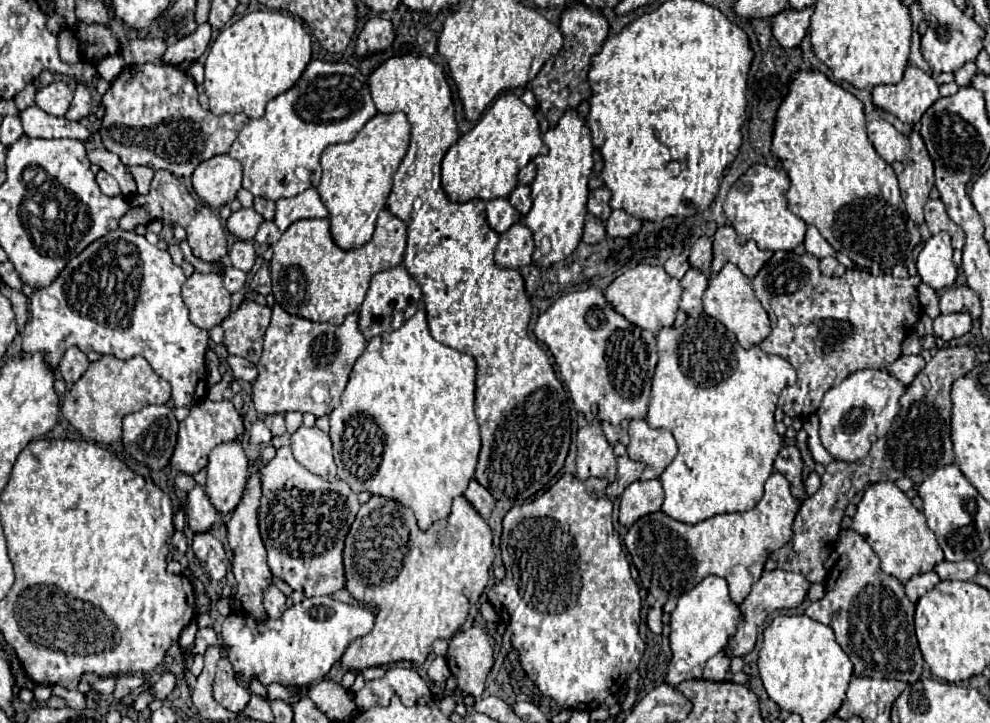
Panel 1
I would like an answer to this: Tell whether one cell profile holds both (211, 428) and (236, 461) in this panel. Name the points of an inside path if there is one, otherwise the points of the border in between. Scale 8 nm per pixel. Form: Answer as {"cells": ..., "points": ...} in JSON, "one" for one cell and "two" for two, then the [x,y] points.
{"cells":"two","points":[[206,468],[207,464],[209,463],[210,453],[212,453],[212,451],[219,444],[224,444],[225,442],[232,442],[233,440],[241,440]]}

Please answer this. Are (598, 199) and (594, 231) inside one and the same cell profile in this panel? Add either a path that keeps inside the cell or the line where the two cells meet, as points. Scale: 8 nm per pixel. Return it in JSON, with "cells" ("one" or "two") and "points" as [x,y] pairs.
{"cells":"two","points":[[588,213],[594,214],[595,216],[597,216],[597,218],[600,218],[604,223]]}

